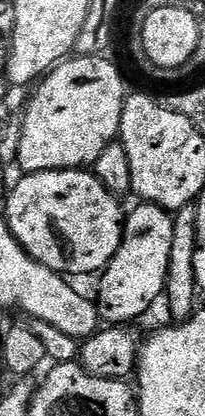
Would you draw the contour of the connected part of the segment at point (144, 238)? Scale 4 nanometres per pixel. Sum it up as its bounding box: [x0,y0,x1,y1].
[96,201,175,325]

